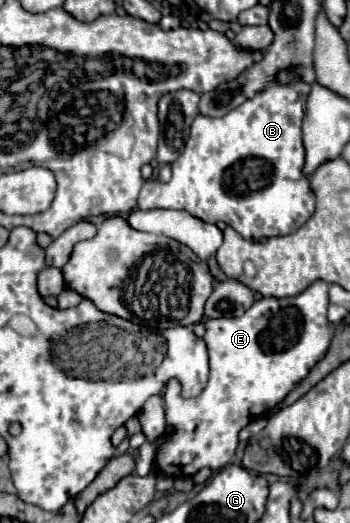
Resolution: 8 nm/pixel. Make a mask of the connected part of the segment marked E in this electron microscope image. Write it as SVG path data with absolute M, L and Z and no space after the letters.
M316 280L304 292L292 298L260 298L240 318L206 320L206 332L202 338L210 352L210 380L204 392L196 398L182 398L180 388L166 388L166 430L162 434L162 444L154 454L154 468L158 470L158 474L168 478L186 478L196 474L204 466L218 472L224 464L228 464L238 446L238 432L248 422L264 418L266 412L278 406L286 398L286 394L292 392L308 376L308 370L312 370L312 366L328 352L332 332L328 326L326 308L328 284Z

